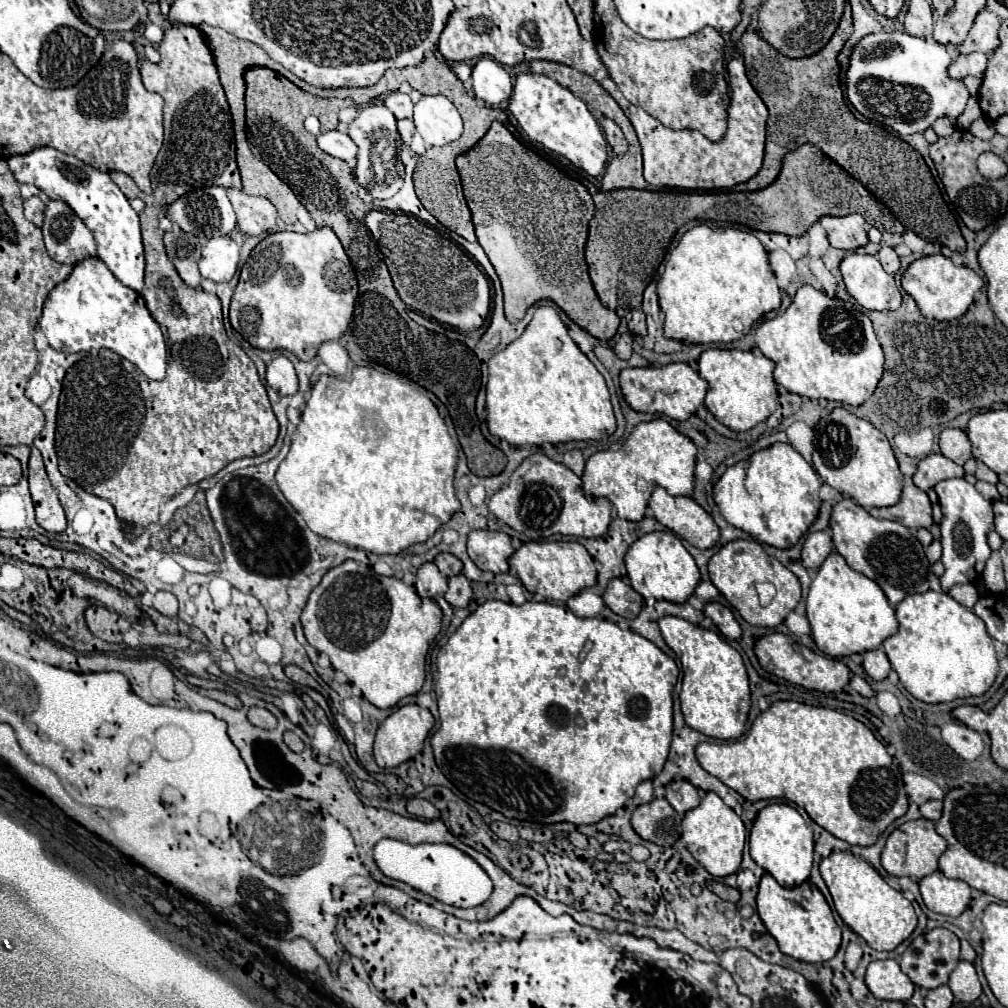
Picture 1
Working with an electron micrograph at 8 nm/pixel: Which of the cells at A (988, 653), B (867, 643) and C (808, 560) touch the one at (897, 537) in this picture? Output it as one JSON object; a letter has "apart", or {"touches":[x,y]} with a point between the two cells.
{"A":{"touches":[912,593]},"B":{"touches":[866,576]},"C":{"touches":[831,539]}}

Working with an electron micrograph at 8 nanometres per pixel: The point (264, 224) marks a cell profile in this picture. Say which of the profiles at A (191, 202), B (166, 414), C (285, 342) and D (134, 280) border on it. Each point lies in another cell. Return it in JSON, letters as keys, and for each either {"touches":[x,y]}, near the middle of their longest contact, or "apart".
{"A":{"touches":[228,198]},"B":{"touches":[234,187]},"C":{"touches":[287,230]},"D":"apart"}

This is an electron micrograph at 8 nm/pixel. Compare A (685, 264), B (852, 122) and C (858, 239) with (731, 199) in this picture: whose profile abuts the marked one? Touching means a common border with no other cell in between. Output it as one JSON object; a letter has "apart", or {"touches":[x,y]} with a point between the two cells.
{"A":{"touches":[710,221]},"B":{"touches":[835,163]},"C":{"touches":[843,216]}}

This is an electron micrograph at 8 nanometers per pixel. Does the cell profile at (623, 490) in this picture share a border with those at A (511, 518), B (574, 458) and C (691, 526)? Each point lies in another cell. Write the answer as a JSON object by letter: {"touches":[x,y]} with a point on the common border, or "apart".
{"A":{"touches":[596,497]},"B":{"touches":[584,466]},"C":{"touches":[665,491]}}

